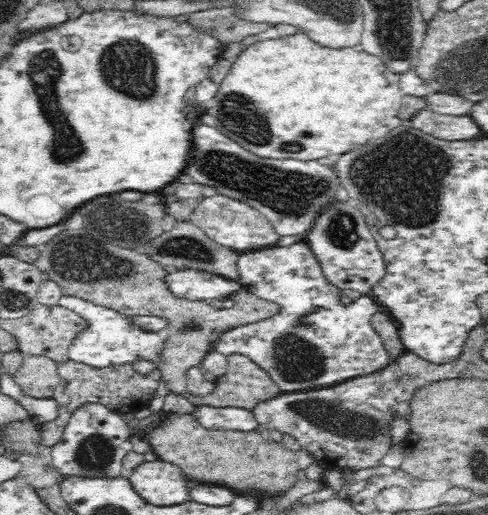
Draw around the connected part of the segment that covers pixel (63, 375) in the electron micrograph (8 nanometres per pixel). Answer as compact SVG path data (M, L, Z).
M69 360L59 365L58 375L59 383L52 394L52 399L56 401L58 407L58 414L53 420L42 422L39 426L42 444L51 447L61 440L67 418L81 404L97 402L109 407L111 411L131 416L139 409L149 407L162 378L157 368L143 375L137 372L132 364L110 366L107 369L92 369L87 365L77 365Z

